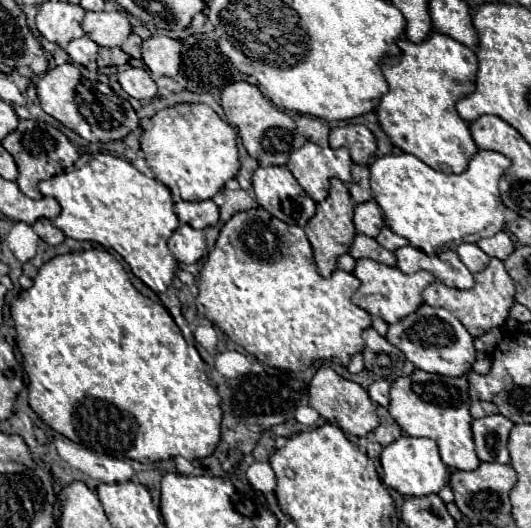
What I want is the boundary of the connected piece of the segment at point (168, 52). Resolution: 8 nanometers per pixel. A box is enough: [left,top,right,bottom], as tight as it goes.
[142,36,182,76]

